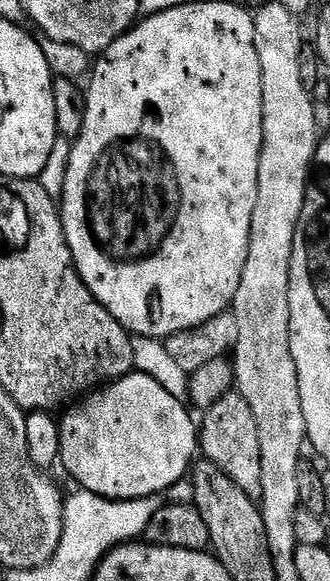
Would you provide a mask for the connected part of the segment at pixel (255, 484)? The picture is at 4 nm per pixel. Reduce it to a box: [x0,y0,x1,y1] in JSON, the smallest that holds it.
[200,391,261,497]

